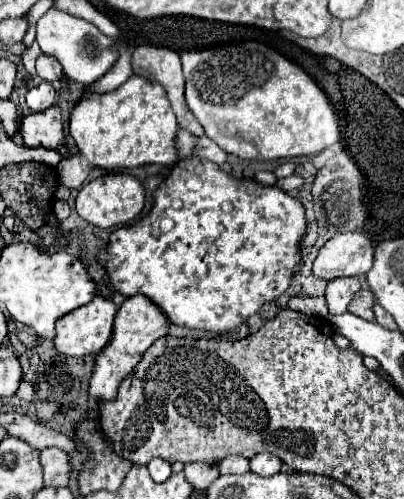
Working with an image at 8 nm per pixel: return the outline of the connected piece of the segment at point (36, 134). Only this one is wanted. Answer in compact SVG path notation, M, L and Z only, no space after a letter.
M52 106L48 112L24 116L20 120L20 134L24 138L24 144L32 148L56 148L64 144L60 108Z

